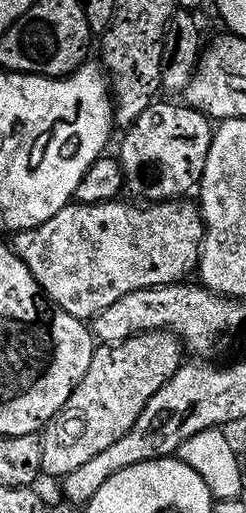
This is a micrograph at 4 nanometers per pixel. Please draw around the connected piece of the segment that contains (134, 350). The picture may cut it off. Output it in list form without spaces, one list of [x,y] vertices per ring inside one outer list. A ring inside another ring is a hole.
[[[145,331],[132,335],[124,343],[100,346],[85,381],[81,381],[61,412],[63,428],[59,431],[59,440],[46,448],[42,470],[46,474],[66,477],[84,463],[85,455],[79,452],[79,446],[86,439],[110,445],[129,434],[153,397],[185,366],[178,344],[168,332],[160,335]]]

